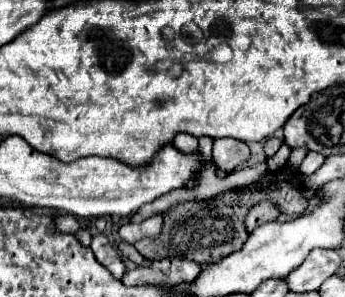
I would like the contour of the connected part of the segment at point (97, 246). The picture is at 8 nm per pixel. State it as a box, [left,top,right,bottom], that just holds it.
[91,233,125,279]

